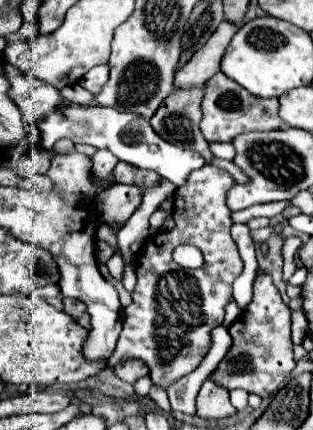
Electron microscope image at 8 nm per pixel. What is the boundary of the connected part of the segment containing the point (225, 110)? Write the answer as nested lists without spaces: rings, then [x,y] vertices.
[[[217,72],[205,84],[205,94],[201,100],[201,110],[203,110],[201,132],[207,142],[213,142],[213,140],[231,142],[237,134],[243,134],[249,130],[275,130],[283,126],[283,122],[277,116],[277,108],[279,108],[277,98],[253,96],[245,88],[229,80],[223,72]]]

